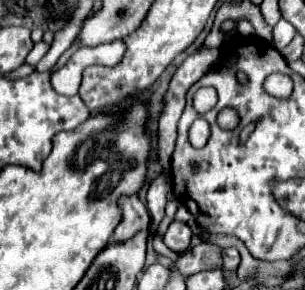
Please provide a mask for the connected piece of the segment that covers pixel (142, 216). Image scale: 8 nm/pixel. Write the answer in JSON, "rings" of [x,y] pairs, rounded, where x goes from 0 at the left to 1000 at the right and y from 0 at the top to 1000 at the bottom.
{"rings":[[[452,679],[393,686],[393,714],[407,728],[407,748],[367,810],[374,838],[407,838],[407,824],[433,824],[433,810],[446,810],[446,797],[485,797],[492,790],[485,721]]]}

